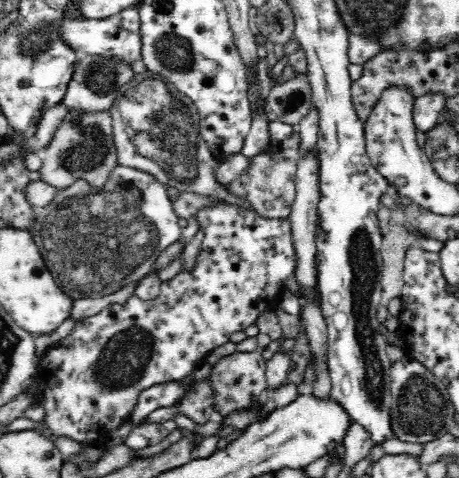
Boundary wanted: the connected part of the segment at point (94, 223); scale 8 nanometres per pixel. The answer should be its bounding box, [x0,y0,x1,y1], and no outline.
[30,165,183,300]

